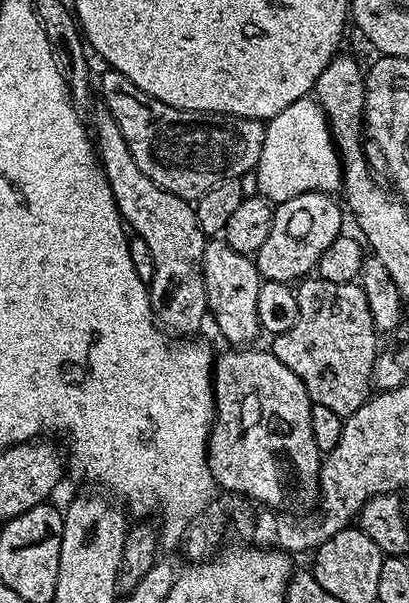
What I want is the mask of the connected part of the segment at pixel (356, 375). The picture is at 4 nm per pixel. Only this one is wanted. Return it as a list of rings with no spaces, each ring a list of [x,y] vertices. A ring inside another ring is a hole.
[[[305,279],[296,286],[298,299],[298,319],[290,330],[272,338],[271,352],[277,356],[279,363],[291,371],[303,383],[310,401],[335,411],[342,419],[351,416],[371,396],[373,368],[376,365],[379,348],[377,337],[379,330],[371,319],[371,307],[367,295],[357,283],[331,283],[320,279]]]

